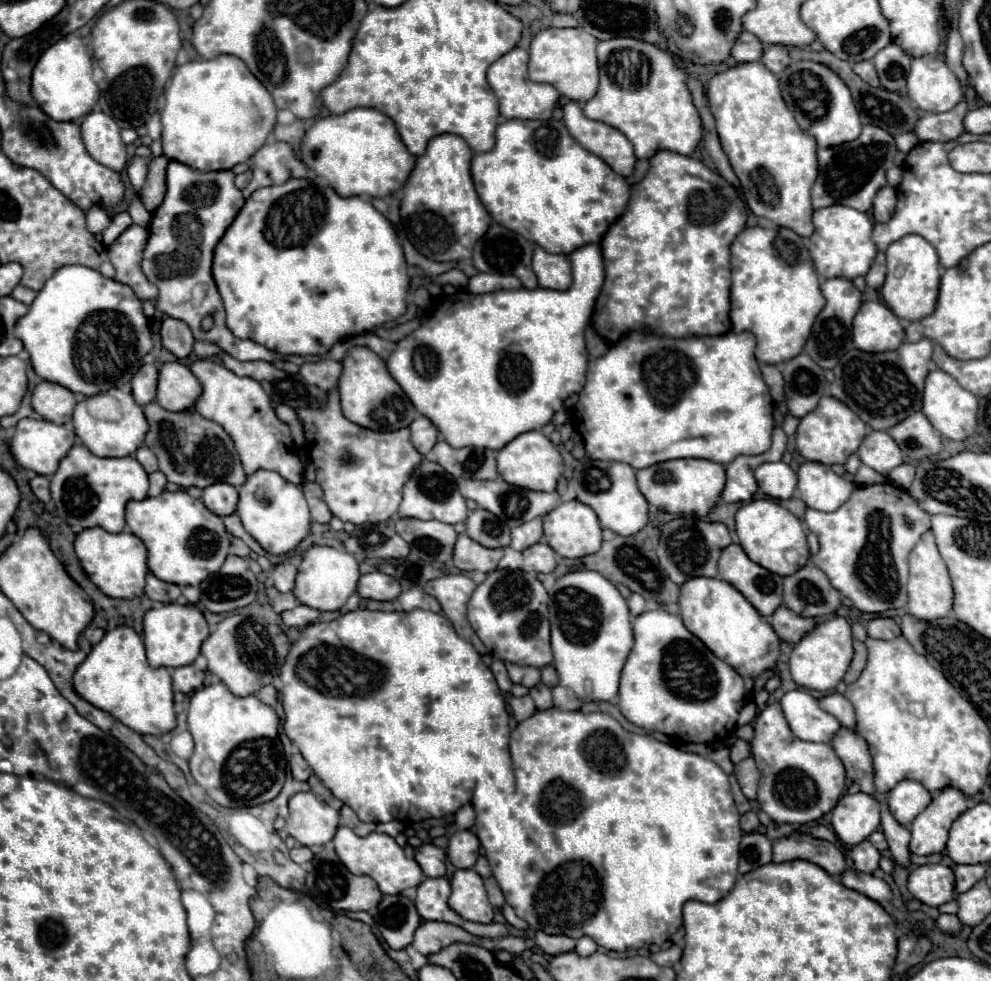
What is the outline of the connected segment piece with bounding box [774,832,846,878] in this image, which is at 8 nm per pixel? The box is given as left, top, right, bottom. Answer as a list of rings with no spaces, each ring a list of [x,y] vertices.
[[[806,832],[792,834],[774,844],[774,862],[788,862],[788,860],[814,862],[834,878],[840,878],[840,874],[846,870],[846,860],[838,846],[826,840],[812,838]]]

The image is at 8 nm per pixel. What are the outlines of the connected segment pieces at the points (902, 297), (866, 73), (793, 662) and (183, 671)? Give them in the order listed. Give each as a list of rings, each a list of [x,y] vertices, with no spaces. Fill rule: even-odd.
[[[908,234],[896,242],[892,242],[886,250],[886,282],[882,286],[882,298],[886,306],[904,320],[916,322],[916,318],[924,318],[924,314],[932,314],[932,306],[936,306],[936,290],[940,290],[940,258],[934,246],[920,238],[918,234]]]
[[[858,62],[858,64],[854,64],[854,72],[856,72],[864,82],[868,82],[870,86],[880,86],[878,74],[876,74],[876,68],[874,68],[872,62]]]
[[[842,616],[822,618],[812,632],[808,632],[790,654],[790,674],[798,686],[818,690],[818,692],[830,692],[836,688],[836,684],[844,678],[844,674],[850,668],[854,656],[852,648],[852,632],[850,624]]]
[[[182,666],[182,668],[174,668],[172,672],[172,684],[176,692],[184,692],[184,694],[192,694],[194,690],[202,688],[204,682],[204,672],[190,666]]]

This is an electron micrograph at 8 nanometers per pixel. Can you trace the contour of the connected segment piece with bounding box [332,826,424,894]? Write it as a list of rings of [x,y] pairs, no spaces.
[[[340,826],[332,842],[336,846],[336,854],[342,860],[342,864],[352,874],[368,874],[368,876],[372,876],[376,880],[376,884],[378,884],[382,894],[400,894],[402,890],[416,888],[422,882],[424,874],[422,874],[420,866],[416,864],[416,860],[406,858],[404,850],[388,834],[372,832],[372,834],[364,836],[364,838],[360,838],[350,828]]]

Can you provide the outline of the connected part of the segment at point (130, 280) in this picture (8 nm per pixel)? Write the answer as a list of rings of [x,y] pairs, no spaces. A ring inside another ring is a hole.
[[[132,224],[120,234],[120,238],[112,246],[108,246],[108,256],[112,266],[116,268],[116,282],[130,286],[140,300],[154,300],[158,296],[158,290],[140,270],[146,242],[148,230],[138,224]]]

